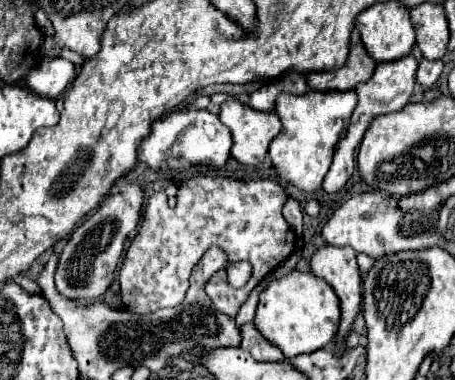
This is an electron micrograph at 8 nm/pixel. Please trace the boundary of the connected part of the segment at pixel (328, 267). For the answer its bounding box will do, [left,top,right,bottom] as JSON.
[311,246,361,354]

